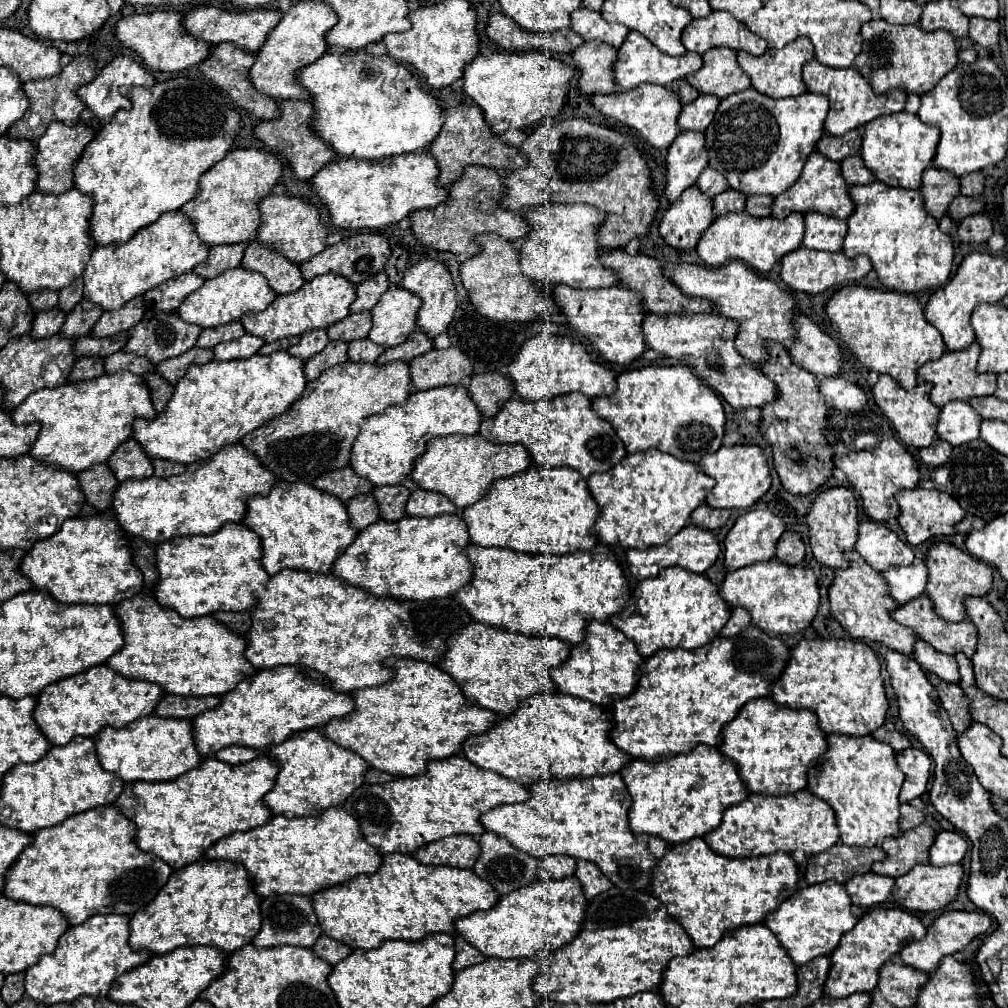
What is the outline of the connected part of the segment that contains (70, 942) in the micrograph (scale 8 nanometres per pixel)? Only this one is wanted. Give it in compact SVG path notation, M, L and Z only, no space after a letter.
M115 913L95 915L95 917L87 919L87 923L69 927L67 933L59 939L59 945L57 945L55 953L53 955L43 955L37 965L33 965L25 971L25 993L31 999L35 997L37 1001L49 1003L49 1005L63 1003L63 1001L75 1001L77 997L83 997L83 995L107 997L107 993L111 989L111 983L119 975L147 963L151 957L153 957L151 951L131 949L131 945L129 945L129 915L115 915Z

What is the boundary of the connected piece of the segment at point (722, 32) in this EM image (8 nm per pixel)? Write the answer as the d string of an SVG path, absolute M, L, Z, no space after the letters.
M711 11L711 15L703 19L693 19L681 39L687 51L701 55L703 51L721 45L735 51L747 51L751 55L763 55L767 51L767 41L751 33L743 21L735 19L727 11Z

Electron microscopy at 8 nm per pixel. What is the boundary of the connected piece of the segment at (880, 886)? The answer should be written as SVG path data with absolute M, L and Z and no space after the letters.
M877 873L857 875L845 883L849 897L853 899L855 905L861 905L861 907L873 907L873 905L885 903L891 895L893 885L895 885L893 877L885 877Z

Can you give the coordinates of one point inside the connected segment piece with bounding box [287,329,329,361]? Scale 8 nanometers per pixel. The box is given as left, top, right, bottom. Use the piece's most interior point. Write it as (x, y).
(313, 341)

